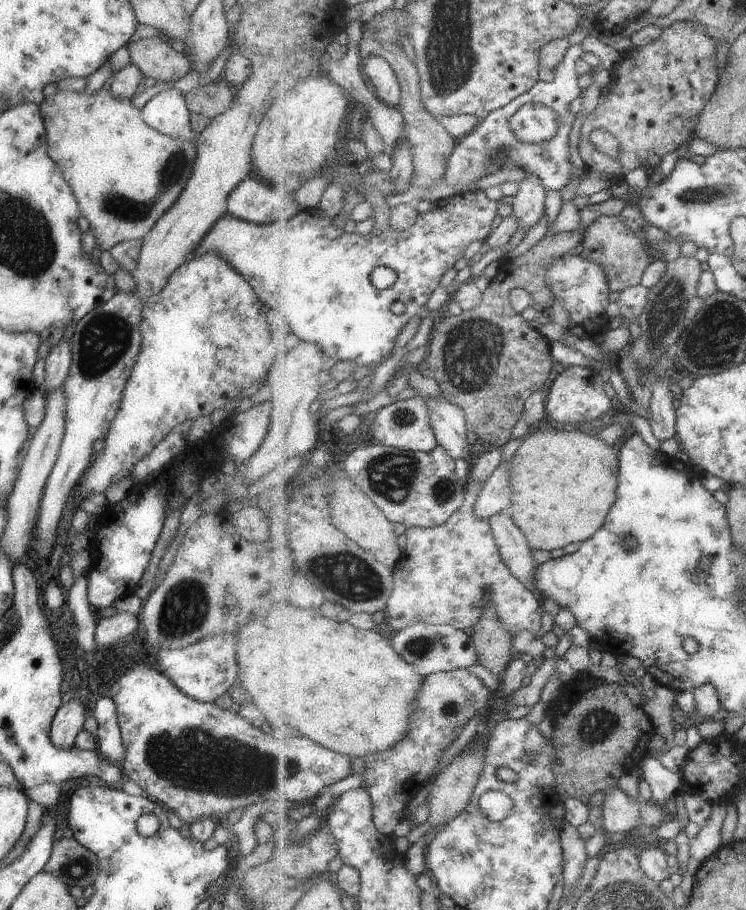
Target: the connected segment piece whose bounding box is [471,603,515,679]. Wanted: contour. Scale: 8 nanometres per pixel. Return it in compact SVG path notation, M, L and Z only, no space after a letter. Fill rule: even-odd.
M490 603L483 610L483 617L473 628L471 637L478 650L480 665L499 679L515 656L515 651L511 648L513 635L506 629L499 622L499 616Z

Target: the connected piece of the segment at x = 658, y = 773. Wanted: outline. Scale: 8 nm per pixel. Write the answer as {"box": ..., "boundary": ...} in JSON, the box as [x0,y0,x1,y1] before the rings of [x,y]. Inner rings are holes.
{"box":[640,757,682,808],"boundary":[[[647,757],[642,760],[640,767],[644,780],[651,788],[652,800],[665,808],[665,802],[669,800],[669,796],[673,797],[679,790],[682,776],[679,772],[671,772],[669,768],[665,768],[656,757]]]}

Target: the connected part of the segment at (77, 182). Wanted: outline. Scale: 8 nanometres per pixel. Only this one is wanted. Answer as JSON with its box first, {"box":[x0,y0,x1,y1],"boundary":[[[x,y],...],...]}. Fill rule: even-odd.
{"box":[38,87,197,251],"boundary":[[[75,87],[71,91],[58,90],[53,96],[50,95],[44,98],[38,108],[39,113],[41,113],[43,125],[45,126],[47,156],[55,162],[55,165],[59,168],[63,176],[63,180],[65,180],[72,189],[76,205],[81,208],[83,218],[89,222],[88,230],[91,232],[91,236],[95,238],[95,244],[101,248],[101,251],[105,251],[111,248],[113,244],[117,244],[117,242],[123,240],[142,240],[145,234],[153,227],[153,224],[155,224],[155,222],[175,204],[175,200],[181,196],[183,186],[185,186],[187,180],[189,180],[189,176],[191,176],[191,170],[197,156],[197,148],[195,147],[194,140],[171,138],[171,136],[166,136],[160,134],[157,130],[153,130],[153,128],[144,124],[143,120],[140,120],[140,110],[135,108],[130,100],[123,100],[123,98],[111,96],[110,92],[107,90],[100,89],[97,90],[97,92],[93,92],[93,94],[77,91]]]}

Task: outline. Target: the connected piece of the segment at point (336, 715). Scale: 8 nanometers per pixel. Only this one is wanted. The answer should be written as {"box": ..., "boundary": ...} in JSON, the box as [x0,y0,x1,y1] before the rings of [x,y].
{"box":[235,601,424,758],"boundary":[[[278,601],[272,603],[272,607],[267,610],[267,616],[249,620],[243,628],[235,632],[237,644],[235,644],[235,662],[237,662],[237,676],[235,682],[251,696],[252,704],[255,704],[263,714],[265,714],[266,728],[273,726],[292,726],[301,732],[303,737],[307,737],[325,748],[343,754],[347,757],[365,758],[377,752],[387,752],[389,748],[395,748],[401,740],[407,738],[407,734],[414,727],[415,700],[419,698],[419,692],[423,690],[424,677],[419,674],[419,670],[414,665],[408,664],[393,649],[389,639],[383,638],[374,630],[355,628],[353,624],[343,621],[341,624],[325,618],[319,610],[303,610],[291,606],[289,602]]]}

